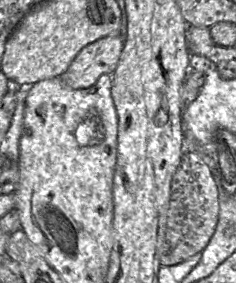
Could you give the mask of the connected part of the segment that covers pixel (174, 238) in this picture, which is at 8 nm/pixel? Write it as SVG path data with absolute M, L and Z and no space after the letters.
M184 152L171 181L166 220L159 221L157 257L160 267L180 264L201 253L216 230L218 214L218 190L209 167L198 154Z

